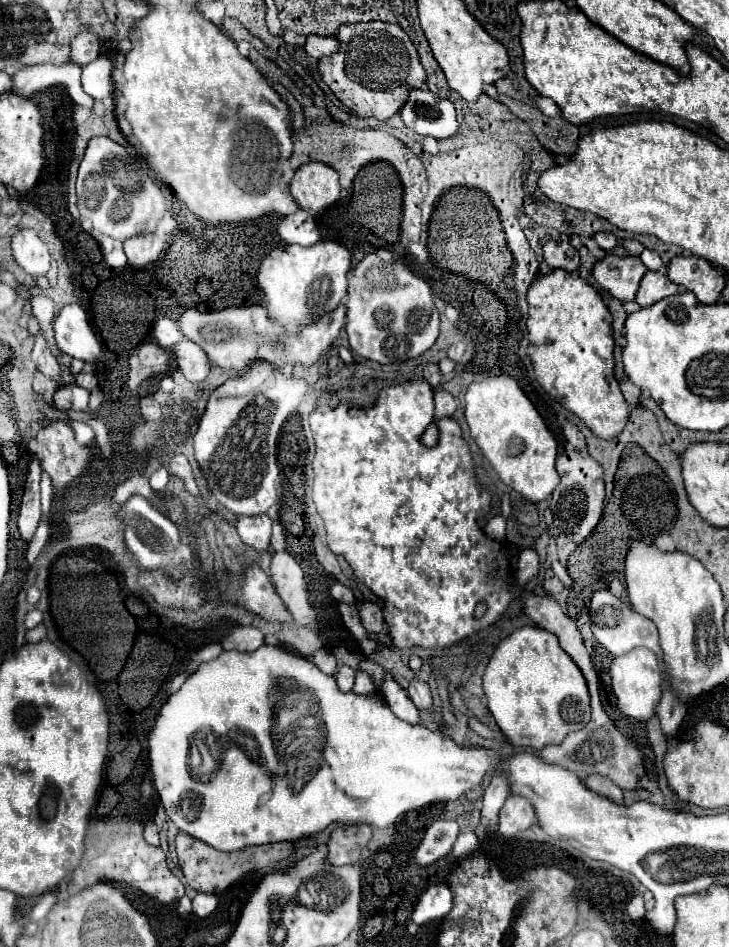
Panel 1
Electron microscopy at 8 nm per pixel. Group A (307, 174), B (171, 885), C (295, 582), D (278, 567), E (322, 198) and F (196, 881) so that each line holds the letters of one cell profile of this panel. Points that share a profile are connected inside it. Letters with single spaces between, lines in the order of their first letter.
A E
B
C D
F

